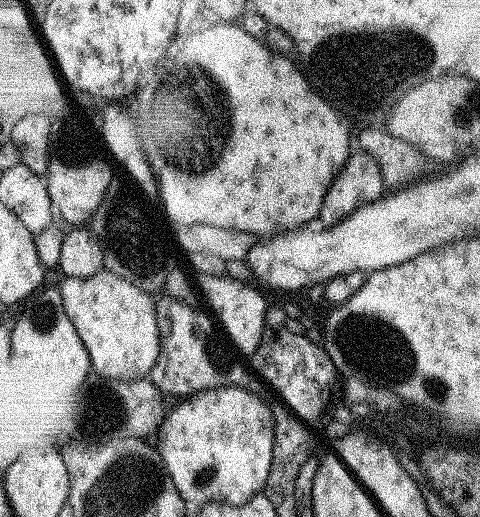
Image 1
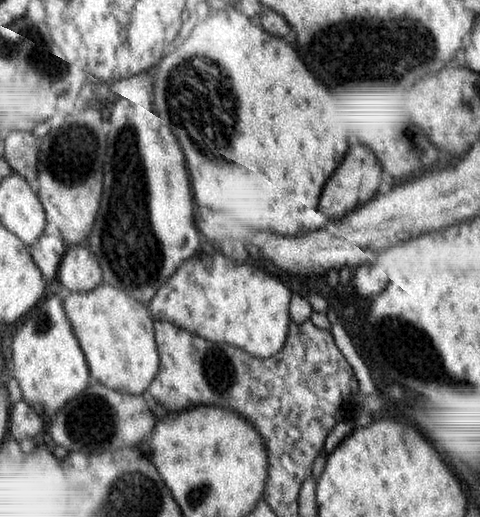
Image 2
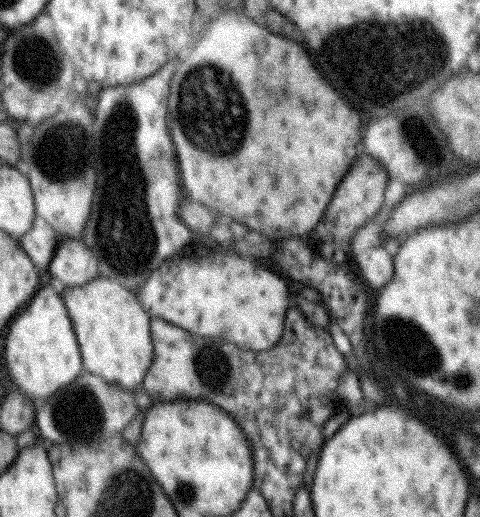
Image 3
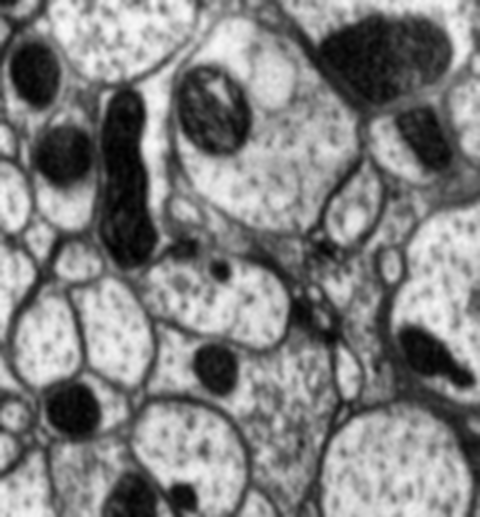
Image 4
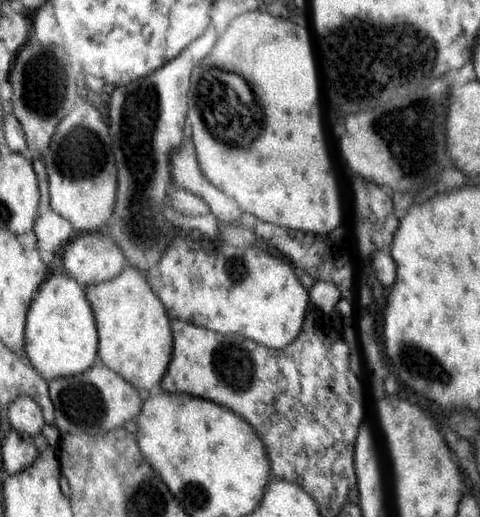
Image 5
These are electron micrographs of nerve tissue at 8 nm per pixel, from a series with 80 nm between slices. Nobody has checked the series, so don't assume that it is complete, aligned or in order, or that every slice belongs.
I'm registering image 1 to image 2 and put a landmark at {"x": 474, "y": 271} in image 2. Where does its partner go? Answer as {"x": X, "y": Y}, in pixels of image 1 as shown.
{"x": 475, "y": 283}

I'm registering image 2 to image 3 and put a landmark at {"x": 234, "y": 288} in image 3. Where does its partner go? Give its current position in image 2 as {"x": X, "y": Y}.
{"x": 243, "y": 294}

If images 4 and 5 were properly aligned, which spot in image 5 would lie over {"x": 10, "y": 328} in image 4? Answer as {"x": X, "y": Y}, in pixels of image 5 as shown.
{"x": 19, "y": 326}

